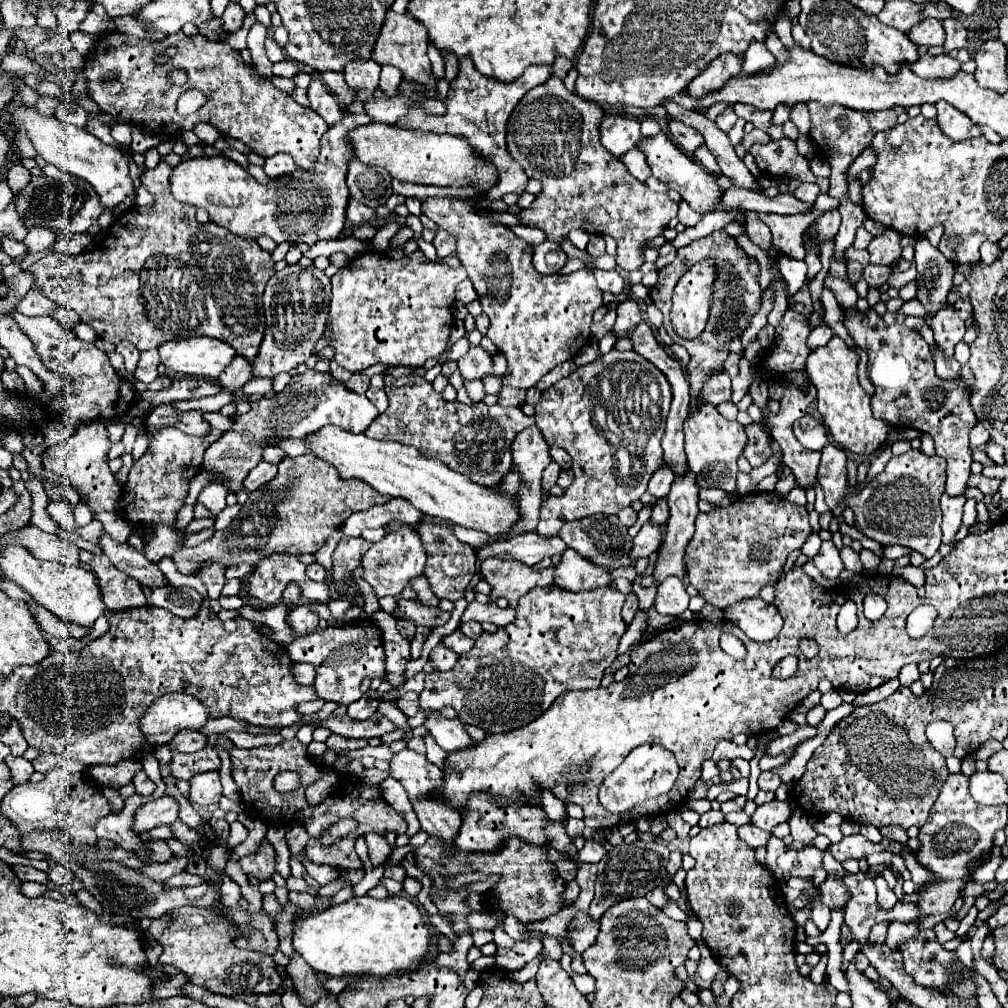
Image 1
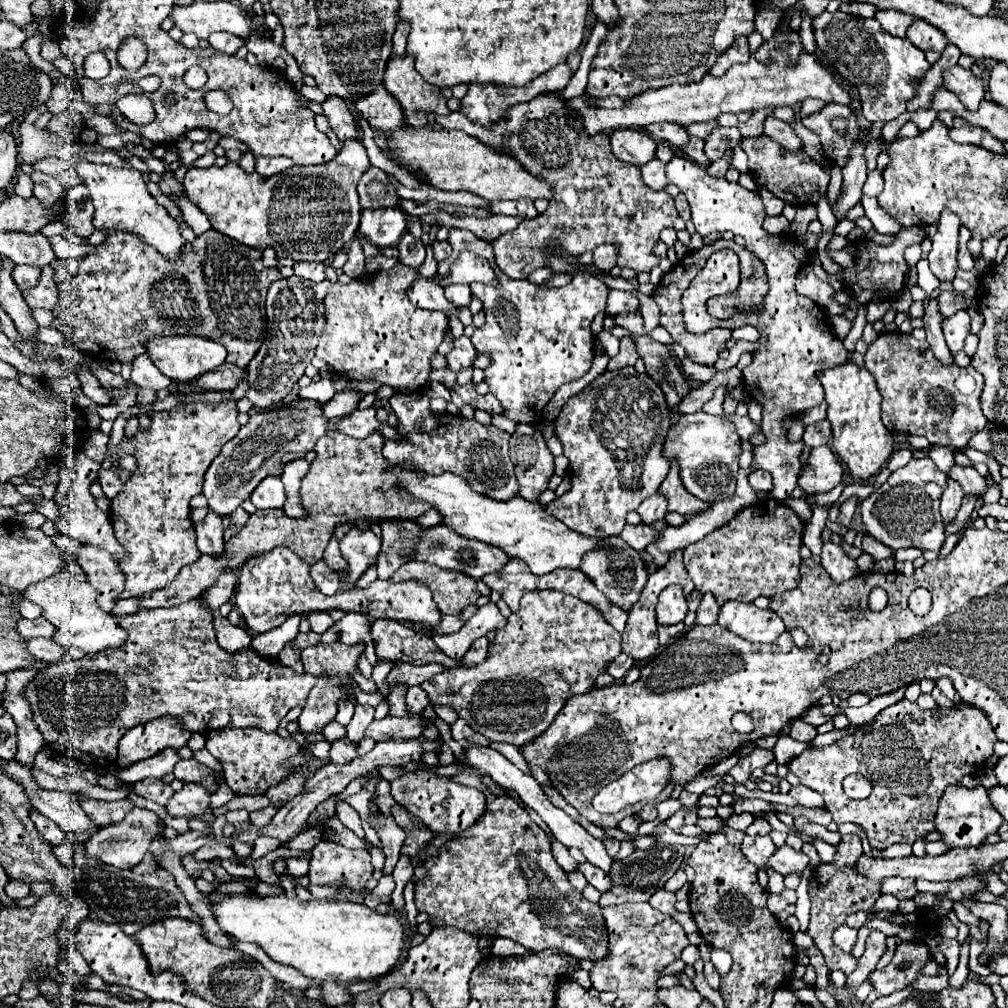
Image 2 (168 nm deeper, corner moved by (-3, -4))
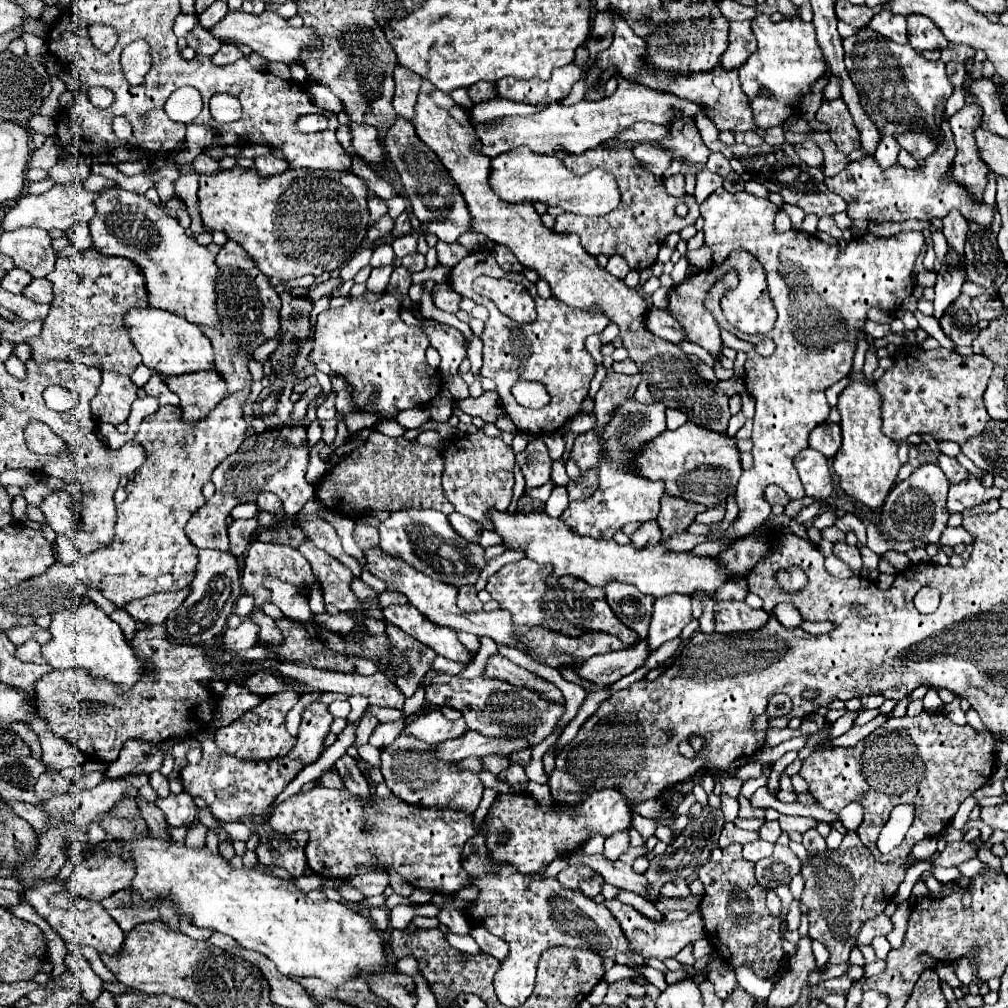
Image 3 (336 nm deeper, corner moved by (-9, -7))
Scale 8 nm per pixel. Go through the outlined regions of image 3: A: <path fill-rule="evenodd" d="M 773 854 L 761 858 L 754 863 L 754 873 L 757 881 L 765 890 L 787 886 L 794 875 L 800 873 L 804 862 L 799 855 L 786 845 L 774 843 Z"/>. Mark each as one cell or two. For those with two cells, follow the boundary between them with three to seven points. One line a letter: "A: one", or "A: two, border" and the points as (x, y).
A: one

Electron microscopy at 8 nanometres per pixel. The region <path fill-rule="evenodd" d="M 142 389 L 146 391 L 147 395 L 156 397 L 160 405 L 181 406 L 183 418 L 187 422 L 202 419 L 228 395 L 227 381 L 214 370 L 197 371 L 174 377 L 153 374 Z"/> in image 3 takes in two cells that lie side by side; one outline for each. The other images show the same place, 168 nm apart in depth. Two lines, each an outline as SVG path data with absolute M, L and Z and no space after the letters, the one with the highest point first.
M214 370L160 377L180 397L183 418L187 422L202 419L228 395L227 381Z
M158 374L151 375L142 389L146 391L147 395L156 397L160 405L180 406L180 397L171 391L167 383Z

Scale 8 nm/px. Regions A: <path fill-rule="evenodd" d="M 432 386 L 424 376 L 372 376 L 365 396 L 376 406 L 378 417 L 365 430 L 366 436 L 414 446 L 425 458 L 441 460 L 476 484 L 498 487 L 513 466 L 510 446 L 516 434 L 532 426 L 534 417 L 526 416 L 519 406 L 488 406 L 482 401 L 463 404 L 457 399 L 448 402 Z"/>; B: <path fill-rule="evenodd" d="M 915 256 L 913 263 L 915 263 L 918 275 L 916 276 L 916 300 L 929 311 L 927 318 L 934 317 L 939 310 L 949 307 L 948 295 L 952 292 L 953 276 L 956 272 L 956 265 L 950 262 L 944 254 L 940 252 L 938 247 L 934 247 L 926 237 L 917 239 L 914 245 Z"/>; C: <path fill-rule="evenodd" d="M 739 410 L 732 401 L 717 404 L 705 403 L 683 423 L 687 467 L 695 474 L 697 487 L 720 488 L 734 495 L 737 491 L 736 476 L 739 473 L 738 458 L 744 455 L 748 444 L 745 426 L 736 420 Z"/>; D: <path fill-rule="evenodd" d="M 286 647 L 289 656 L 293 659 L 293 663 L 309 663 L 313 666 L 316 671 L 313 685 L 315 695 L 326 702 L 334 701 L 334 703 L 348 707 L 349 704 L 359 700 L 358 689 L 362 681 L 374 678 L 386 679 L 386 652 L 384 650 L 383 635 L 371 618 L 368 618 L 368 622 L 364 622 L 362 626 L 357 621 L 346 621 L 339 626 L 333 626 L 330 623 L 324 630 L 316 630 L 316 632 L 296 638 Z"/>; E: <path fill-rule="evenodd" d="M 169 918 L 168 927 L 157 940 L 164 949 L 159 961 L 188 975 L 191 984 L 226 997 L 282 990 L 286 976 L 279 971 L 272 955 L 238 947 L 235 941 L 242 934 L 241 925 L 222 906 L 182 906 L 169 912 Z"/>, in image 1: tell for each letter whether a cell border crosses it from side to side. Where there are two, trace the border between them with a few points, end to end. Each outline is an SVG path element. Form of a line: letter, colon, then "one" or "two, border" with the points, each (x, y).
A: two, border (383, 375), (382, 389), (387, 397), (388, 404), (383, 411), (378, 413)
B: one
C: two, border (715, 407), (728, 420), (735, 420)
D: one
E: one

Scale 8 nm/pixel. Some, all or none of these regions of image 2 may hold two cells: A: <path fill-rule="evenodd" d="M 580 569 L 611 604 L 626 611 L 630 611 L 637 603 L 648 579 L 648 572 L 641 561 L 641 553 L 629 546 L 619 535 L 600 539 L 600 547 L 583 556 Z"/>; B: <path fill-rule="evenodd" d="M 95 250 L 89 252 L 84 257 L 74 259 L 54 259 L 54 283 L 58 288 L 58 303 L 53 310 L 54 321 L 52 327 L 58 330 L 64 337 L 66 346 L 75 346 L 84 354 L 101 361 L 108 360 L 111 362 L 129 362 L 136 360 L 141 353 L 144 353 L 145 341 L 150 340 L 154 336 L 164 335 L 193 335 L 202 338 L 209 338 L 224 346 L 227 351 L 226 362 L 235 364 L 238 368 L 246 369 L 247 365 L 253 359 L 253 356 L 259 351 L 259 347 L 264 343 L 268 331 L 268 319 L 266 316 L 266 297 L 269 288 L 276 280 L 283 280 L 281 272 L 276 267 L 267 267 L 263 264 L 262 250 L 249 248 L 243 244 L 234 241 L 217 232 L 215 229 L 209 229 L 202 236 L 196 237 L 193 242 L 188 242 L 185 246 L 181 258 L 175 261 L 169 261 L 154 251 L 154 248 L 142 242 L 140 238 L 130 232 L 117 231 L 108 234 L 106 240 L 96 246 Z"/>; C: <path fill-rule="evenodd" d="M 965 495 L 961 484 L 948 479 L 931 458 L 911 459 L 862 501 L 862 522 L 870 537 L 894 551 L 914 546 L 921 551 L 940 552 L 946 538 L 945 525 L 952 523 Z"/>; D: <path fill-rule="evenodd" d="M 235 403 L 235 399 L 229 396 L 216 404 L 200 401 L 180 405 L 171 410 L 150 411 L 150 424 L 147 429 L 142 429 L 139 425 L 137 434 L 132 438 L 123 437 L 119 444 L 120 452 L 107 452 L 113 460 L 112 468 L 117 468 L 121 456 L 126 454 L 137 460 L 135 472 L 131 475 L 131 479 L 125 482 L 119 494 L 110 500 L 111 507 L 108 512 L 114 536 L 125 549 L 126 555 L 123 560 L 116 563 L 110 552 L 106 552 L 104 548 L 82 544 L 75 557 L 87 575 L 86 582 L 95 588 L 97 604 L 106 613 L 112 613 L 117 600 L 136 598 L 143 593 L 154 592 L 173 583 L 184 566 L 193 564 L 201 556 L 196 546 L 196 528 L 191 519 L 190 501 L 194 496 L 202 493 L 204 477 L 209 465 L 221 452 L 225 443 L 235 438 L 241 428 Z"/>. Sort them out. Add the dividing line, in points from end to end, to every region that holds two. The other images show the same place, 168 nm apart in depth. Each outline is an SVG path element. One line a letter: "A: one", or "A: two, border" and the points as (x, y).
A: one
B: one
C: two, border (948, 479), (939, 498), (939, 512), (941, 518), (946, 523)
D: two, border (118, 563), (118, 568), (124, 575), (124, 583), (122, 590), (115, 597), (117, 599)

